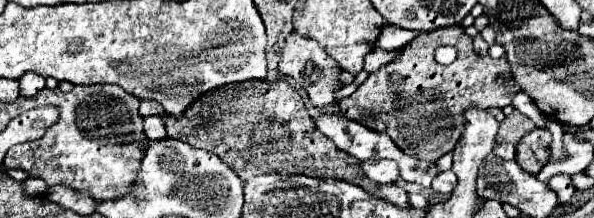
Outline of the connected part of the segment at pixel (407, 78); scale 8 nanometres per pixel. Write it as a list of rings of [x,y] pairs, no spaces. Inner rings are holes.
[[[460,25],[442,27],[440,31],[422,33],[402,49],[402,55],[386,67],[372,73],[350,97],[340,101],[340,113],[372,131],[388,135],[404,153],[438,161],[442,155],[454,149],[464,129],[464,109],[468,107],[506,107],[522,87],[514,83],[510,63],[506,57],[494,59],[490,55],[476,55],[472,49],[472,37],[464,33]],[[440,45],[452,45],[458,49],[458,57],[452,65],[440,65],[434,59],[434,51]]]

